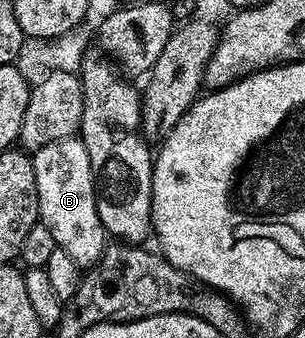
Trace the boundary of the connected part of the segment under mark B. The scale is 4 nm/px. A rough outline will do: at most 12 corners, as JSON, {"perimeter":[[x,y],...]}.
{"perimeter":[[78,135],[31,156],[39,218],[81,270],[109,237]]}

